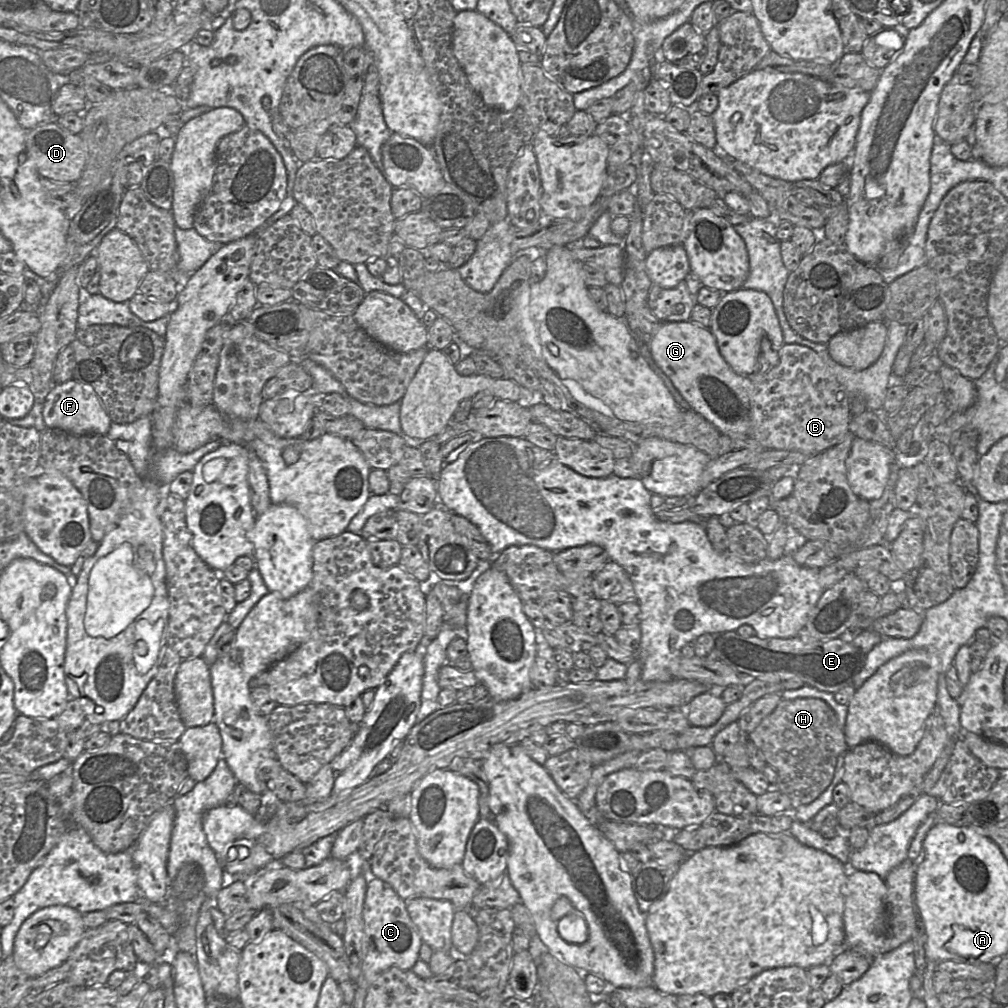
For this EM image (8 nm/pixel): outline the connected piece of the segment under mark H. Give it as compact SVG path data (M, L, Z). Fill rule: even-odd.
M818 698L782 699L747 739L757 746L767 764L778 773L775 788L790 798L793 809L810 804L828 788L838 756L849 749L834 710Z

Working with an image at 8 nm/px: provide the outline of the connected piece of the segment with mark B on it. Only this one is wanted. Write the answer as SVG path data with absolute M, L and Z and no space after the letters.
M784 344L778 351L778 357L779 357L779 361L778 363L773 366L770 369L764 369L763 368L763 364L760 364L760 351L761 351L761 346L759 349L759 353L758 353L758 362L757 362L757 366L755 369L755 372L751 375L749 375L748 377L751 379L751 382L753 384L753 394L752 394L752 398L751 398L751 427L750 427L750 436L752 436L754 439L756 439L763 447L765 447L766 449L779 449L779 450L789 450L789 451L799 451L802 453L805 453L807 455L814 455L817 453L820 453L826 449L829 449L835 445L837 445L838 443L840 443L845 435L847 434L847 432L849 431L849 422L851 419L851 412L850 412L850 398L847 395L845 389L843 388L843 386L838 382L838 380L836 379L836 377L834 376L834 374L830 371L830 369L827 367L827 365L823 362L823 360L821 359L821 357L811 348L803 346L803 345L799 345L799 344Z

